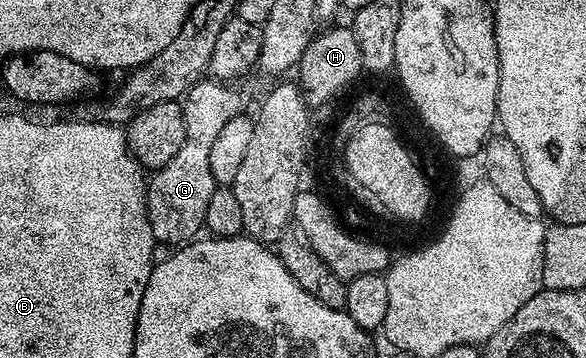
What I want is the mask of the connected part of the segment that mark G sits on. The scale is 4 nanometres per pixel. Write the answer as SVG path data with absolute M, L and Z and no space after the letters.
M203 78L191 90L186 92L180 101L183 110L183 122L185 123L185 137L183 146L179 146L179 154L167 162L167 166L156 169L148 177L145 190L145 202L149 209L149 225L153 231L153 239L158 245L173 244L169 246L180 246L188 244L190 240L198 235L197 231L205 228L205 219L207 218L207 205L211 203L211 194L215 194L218 184L211 174L211 149L214 146L215 138L219 138L223 126L231 122L231 118L242 115L245 104L245 96L239 89L233 88L232 83L224 80L214 80L212 78Z

